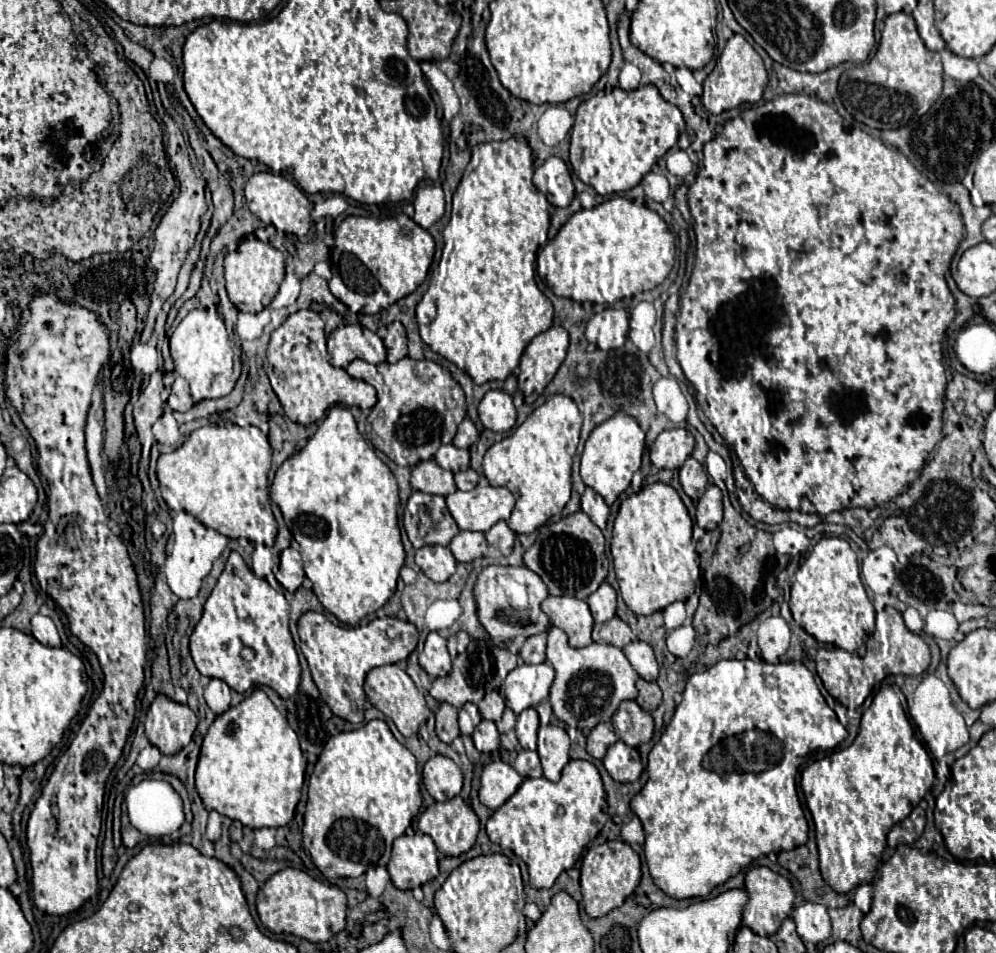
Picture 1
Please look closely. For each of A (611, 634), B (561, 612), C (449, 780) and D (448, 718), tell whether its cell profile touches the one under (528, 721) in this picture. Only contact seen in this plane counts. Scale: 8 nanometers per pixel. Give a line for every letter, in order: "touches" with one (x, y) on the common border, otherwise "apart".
A: apart
B: apart
C: apart
D: apart

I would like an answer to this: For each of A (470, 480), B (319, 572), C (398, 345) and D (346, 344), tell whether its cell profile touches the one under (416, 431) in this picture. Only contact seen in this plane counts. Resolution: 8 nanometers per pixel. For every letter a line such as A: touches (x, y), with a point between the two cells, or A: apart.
A: apart
B: touches (368, 442)
C: touches (397, 361)
D: touches (364, 360)

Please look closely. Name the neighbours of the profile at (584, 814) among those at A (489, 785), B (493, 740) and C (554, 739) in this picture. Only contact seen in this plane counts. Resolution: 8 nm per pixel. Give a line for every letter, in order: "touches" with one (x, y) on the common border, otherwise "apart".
A: touches (510, 796)
B: apart
C: touches (560, 774)

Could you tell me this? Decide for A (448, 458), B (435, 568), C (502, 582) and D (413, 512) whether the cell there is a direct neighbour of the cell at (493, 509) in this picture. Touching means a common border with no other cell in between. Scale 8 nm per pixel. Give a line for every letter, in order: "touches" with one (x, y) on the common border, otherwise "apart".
A: apart
B: apart
C: apart
D: touches (451, 514)

